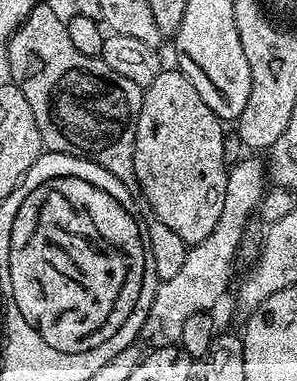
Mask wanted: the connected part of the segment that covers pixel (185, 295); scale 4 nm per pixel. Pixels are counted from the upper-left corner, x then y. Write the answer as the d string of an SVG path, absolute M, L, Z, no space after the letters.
M244 158L230 165L225 182L225 206L221 206L221 218L217 218L213 234L190 245L185 266L181 266L181 271L174 278L162 281L155 292L145 326L141 326L139 331L139 340L148 349L176 347L185 322L189 322L189 318L198 312L211 312L214 304L226 294L231 284L231 267L237 264L239 243L245 234L245 226L258 213L255 211L263 200L266 188L269 188L269 177L262 159Z

